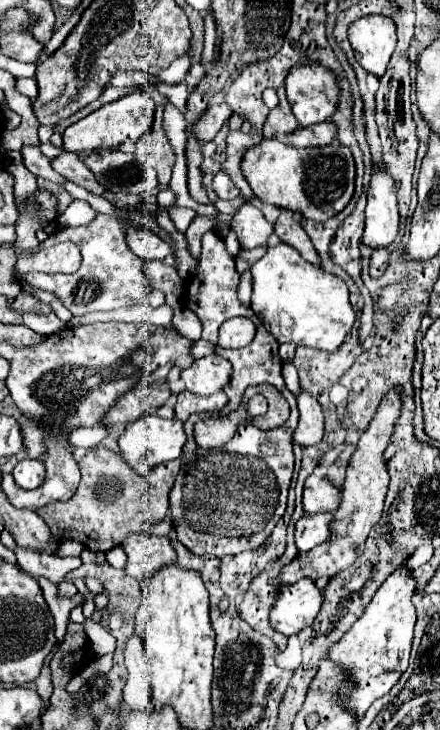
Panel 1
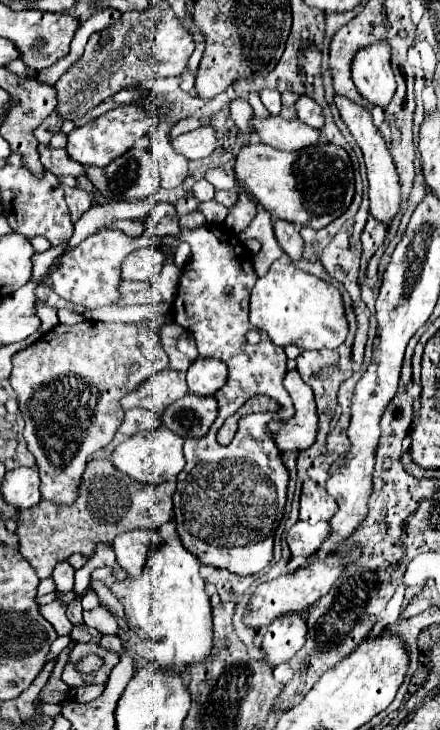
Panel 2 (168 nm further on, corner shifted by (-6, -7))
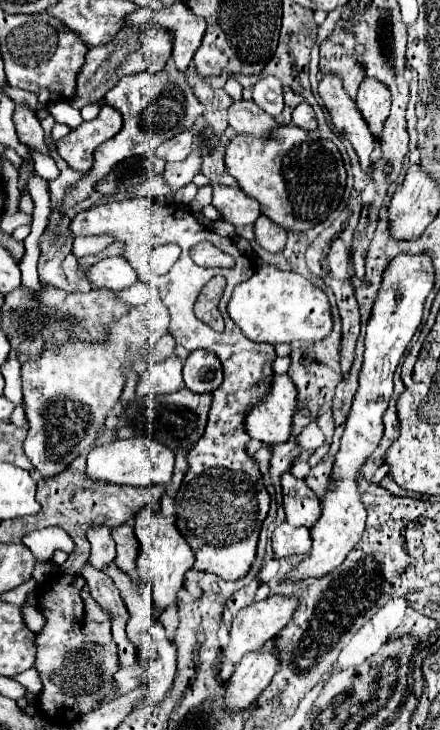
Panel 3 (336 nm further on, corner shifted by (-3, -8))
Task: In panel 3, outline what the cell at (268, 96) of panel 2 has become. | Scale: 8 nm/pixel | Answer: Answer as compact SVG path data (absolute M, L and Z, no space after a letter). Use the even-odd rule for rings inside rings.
M264 77L260 79L254 87L252 87L252 93L254 93L254 103L258 107L262 107L266 113L270 113L272 117L280 117L282 109L284 109L284 101L282 101L282 85L276 77Z

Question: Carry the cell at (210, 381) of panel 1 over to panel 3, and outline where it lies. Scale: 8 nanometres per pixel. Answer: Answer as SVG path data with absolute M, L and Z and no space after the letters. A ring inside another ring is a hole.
M192 351L184 363L184 385L194 393L212 393L220 387L222 365L210 351Z

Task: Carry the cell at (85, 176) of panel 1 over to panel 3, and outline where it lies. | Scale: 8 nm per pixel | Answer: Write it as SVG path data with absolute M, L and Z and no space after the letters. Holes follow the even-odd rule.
M16 105L14 125L16 125L16 133L18 133L18 139L22 145L26 145L30 151L50 155L50 149L46 145L40 121L36 119L36 115L26 105Z

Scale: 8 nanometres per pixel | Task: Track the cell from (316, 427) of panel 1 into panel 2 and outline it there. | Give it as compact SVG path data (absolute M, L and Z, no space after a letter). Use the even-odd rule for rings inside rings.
M297 370L287 372L283 386L293 400L295 416L283 422L275 422L275 420L269 422L267 432L281 452L285 450L301 452L315 442L315 432L317 432L315 398L311 388L301 380Z

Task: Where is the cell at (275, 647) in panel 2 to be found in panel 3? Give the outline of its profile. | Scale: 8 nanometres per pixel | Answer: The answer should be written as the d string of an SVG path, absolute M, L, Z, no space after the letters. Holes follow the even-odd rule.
M276 639L266 641L256 653L246 653L228 681L228 711L246 709L268 687L278 667L280 659L276 657Z

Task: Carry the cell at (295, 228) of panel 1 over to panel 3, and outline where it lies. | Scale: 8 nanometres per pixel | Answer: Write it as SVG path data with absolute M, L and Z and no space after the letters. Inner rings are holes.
M260 215L254 225L256 225L256 241L266 251L280 253L286 247L286 231L280 225L268 221L268 217L264 215Z

